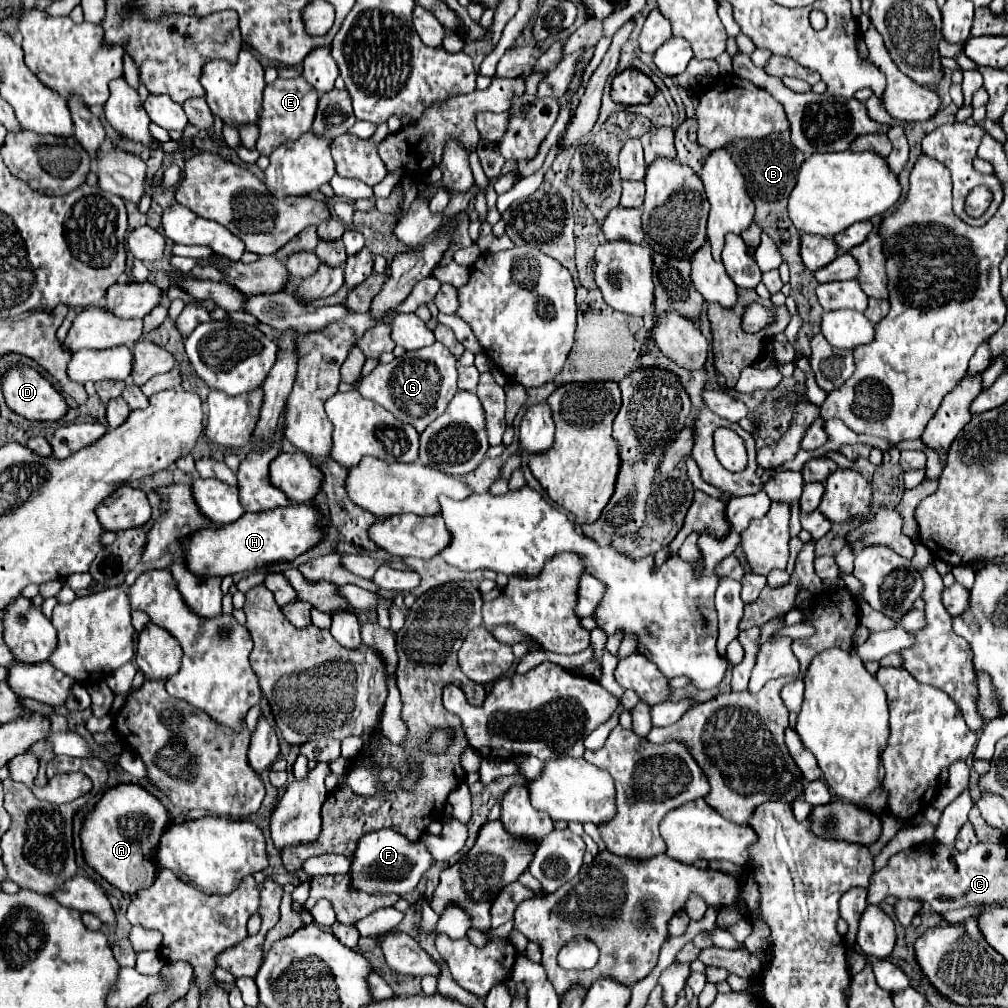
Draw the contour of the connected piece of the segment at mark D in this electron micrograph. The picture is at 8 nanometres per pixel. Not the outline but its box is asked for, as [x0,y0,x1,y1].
[2,365,68,421]

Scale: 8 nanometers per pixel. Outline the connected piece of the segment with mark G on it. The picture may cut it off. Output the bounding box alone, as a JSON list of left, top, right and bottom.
[358,341,458,433]

